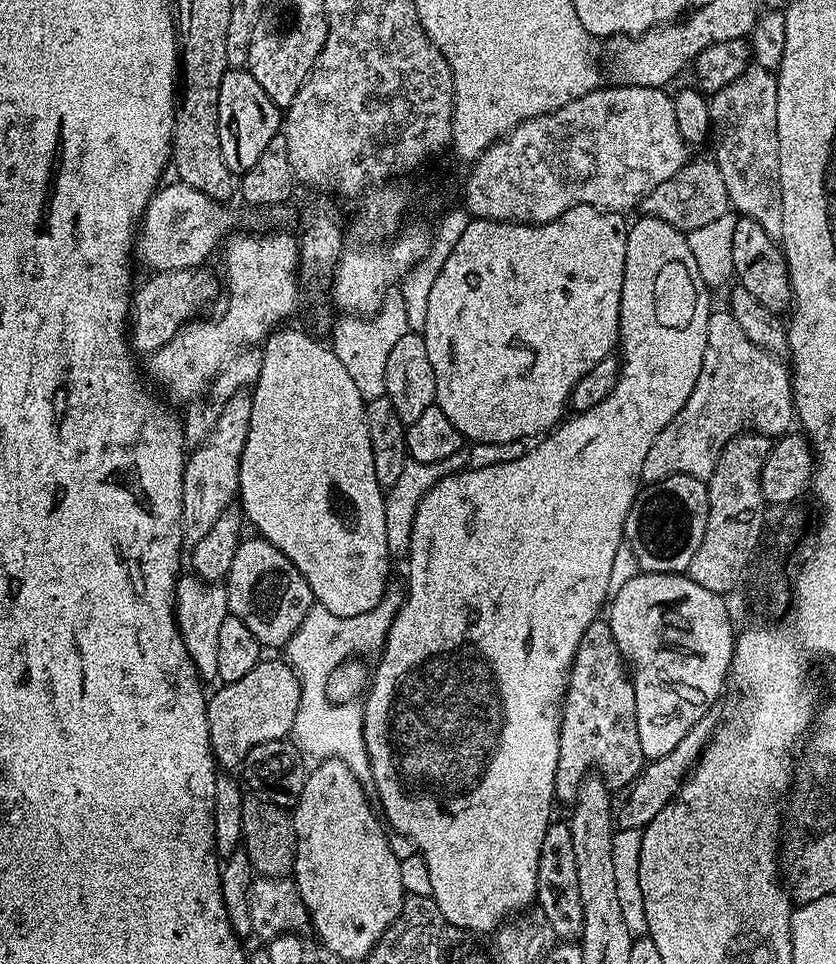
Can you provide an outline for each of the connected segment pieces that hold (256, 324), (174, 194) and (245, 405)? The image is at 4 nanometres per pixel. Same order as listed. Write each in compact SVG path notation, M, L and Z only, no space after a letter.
M268 232L265 236L240 235L233 235L222 248L222 280L226 292L229 292L224 313L217 320L189 320L181 326L178 334L174 334L174 338L170 338L170 342L166 342L166 346L151 353L153 378L161 380L165 390L176 400L199 401L207 393L214 377L237 352L249 346L263 345L285 323L283 320L287 316L295 314L296 303L299 300L301 303L302 288L298 283L300 246L297 237L288 232Z
M179 182L167 184L157 188L156 193L153 194L152 201L144 211L144 218L140 221L134 245L134 252L138 260L140 256L141 262L146 267L152 268L148 270L153 273L201 267L205 263L204 259L216 247L217 251L239 229L236 227L240 224L239 214L231 212L227 203L212 200L206 194L202 194L202 190L194 190L194 186L186 186Z
M247 391L234 394L226 406L214 430L201 444L191 449L184 465L182 482L182 538L184 548L191 550L202 542L202 537L214 526L221 513L237 497L240 486L240 459L246 446L246 434L250 434L251 395Z

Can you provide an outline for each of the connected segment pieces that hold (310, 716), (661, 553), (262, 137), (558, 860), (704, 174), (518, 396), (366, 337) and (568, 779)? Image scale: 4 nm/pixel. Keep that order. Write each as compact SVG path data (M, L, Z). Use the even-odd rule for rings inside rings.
M392 586L384 592L382 602L378 606L353 618L341 618L338 614L330 614L330 610L313 606L299 630L288 639L286 659L296 669L300 678L298 714L294 718L290 736L305 757L316 756L317 761L335 758L346 762L346 766L350 766L354 773L368 772L368 751L364 741L364 705L360 702L330 702L326 699L326 681L330 678L331 670L342 661L363 656L362 654L379 653L388 638L393 618L403 604L404 592Z
M674 474L653 484L644 484L637 492L630 514L626 514L624 543L634 552L641 570L684 574L690 562L694 562L698 546L702 546L707 517L707 483L686 474Z
M229 68L218 90L218 138L222 142L222 158L226 158L226 166L230 166L232 173L250 170L281 128L281 109L266 98L266 90L244 68Z
M549 823L546 834L542 838L542 850L538 850L538 878L536 879L535 903L554 928L557 941L576 942L582 934L582 894L578 891L578 862L574 855L574 838L571 823Z
M689 159L684 168L674 174L674 178L666 178L666 182L654 186L654 190L650 190L650 194L640 201L638 208L643 215L658 218L685 234L698 230L698 226L707 226L730 212L722 170L718 170L715 159Z
M574 206L550 222L531 226L517 226L503 220L469 219L462 238L458 238L431 287L426 324L422 331L430 354L430 366L434 366L436 371L435 404L440 407L442 414L446 414L446 418L450 418L450 422L454 422L465 441L472 443L473 440L476 444L512 444L515 440L528 440L531 436L543 437L565 419L568 399L578 378L594 370L602 358L613 355L620 339L622 278L626 270L626 242L630 227L629 221L624 221L624 218L619 212L605 212L603 208Z
M398 292L389 293L372 317L348 316L342 319L337 321L330 334L332 352L348 371L354 386L366 402L385 396L387 357L391 347L410 330L403 298Z
M597 618L582 634L582 642L578 642L578 650L572 659L572 671L568 674L568 690L560 710L558 770L554 774L556 800L575 801L577 794L580 793L581 784L588 779L593 770L599 773L609 789L627 789L644 771L645 763L642 742L638 742L634 686L626 671L626 661L618 650L618 642L614 642L614 634L610 630L607 619Z

